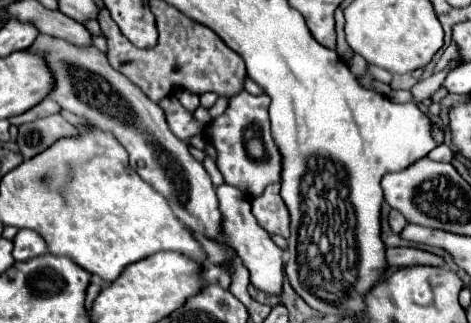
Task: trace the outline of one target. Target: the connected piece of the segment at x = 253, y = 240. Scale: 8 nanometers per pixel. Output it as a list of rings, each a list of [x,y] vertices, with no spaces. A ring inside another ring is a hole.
[[[220,185],[216,189],[220,211],[224,215],[224,233],[228,237],[228,245],[236,251],[236,255],[242,259],[244,267],[250,271],[250,283],[268,293],[268,295],[280,295],[284,285],[284,251],[274,245],[268,231],[258,225],[254,215],[250,213],[250,203],[244,199],[244,193],[232,185]]]

